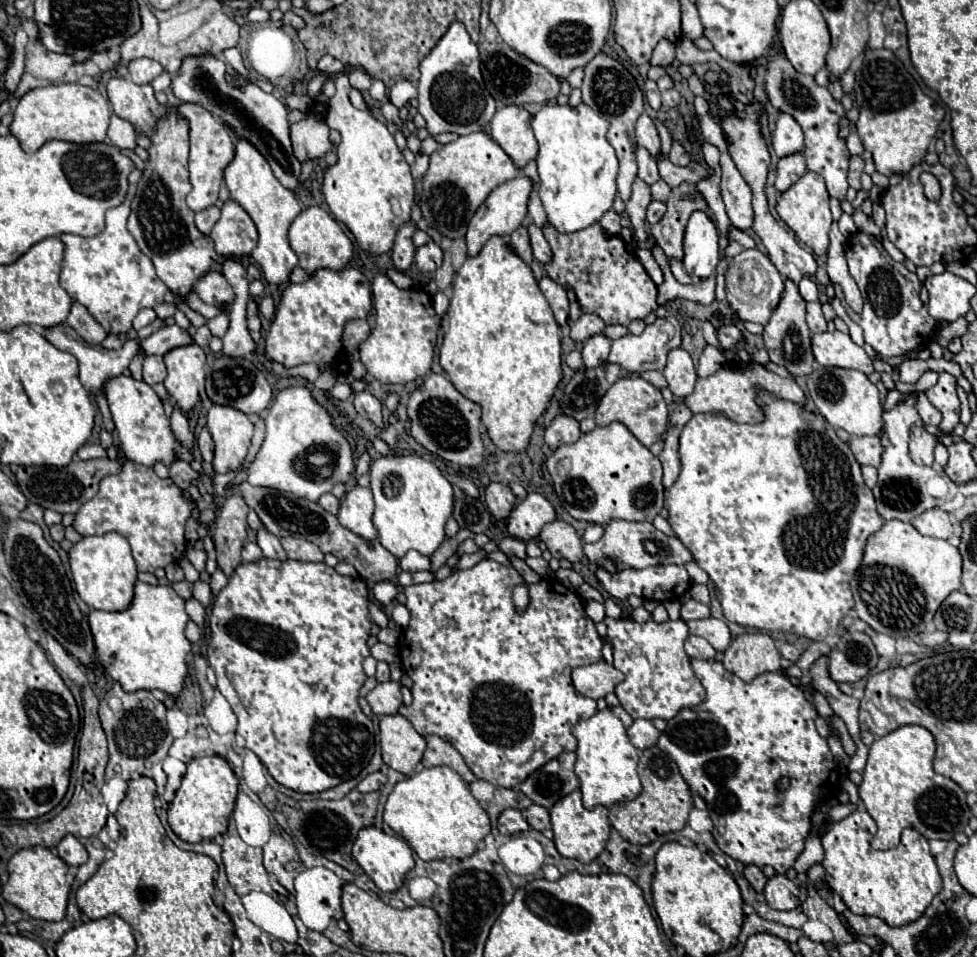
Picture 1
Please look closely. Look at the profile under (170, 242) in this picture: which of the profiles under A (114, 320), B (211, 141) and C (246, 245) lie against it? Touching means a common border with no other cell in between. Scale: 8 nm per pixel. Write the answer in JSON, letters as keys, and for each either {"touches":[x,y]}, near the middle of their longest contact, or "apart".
{"A":{"touches":[135,239]},"B":{"touches":[188,159]},"C":{"touches":[214,247]}}

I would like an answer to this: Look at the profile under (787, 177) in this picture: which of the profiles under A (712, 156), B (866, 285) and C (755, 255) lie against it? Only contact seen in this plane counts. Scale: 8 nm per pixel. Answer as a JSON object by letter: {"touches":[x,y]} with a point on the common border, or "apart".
{"A":"apart","B":"apart","C":"apart"}

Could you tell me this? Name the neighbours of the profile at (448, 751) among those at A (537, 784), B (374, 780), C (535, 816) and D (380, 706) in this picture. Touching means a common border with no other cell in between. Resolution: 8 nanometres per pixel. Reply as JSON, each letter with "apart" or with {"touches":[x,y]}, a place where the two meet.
{"A":"apart","B":"apart","C":"apart","D":"apart"}

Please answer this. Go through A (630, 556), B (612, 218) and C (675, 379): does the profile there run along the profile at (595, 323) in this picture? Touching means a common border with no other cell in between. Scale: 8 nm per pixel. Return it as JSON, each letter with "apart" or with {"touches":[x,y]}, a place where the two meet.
{"A":"apart","B":"apart","C":"apart"}

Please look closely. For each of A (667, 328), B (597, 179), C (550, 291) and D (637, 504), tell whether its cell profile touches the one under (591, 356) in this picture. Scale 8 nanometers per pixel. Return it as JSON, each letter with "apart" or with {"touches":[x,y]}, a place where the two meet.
{"A":{"touches":[608,351]},"B":"apart","C":"apart","D":"apart"}

